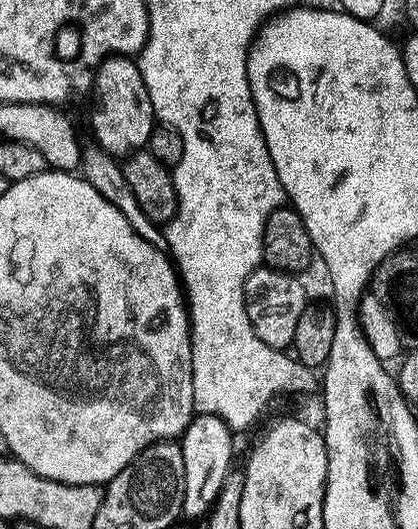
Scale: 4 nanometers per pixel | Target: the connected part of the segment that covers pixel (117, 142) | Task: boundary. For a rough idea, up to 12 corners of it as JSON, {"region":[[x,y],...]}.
{"region":[[132,56],[93,74],[93,138],[124,159],[155,128]]}

